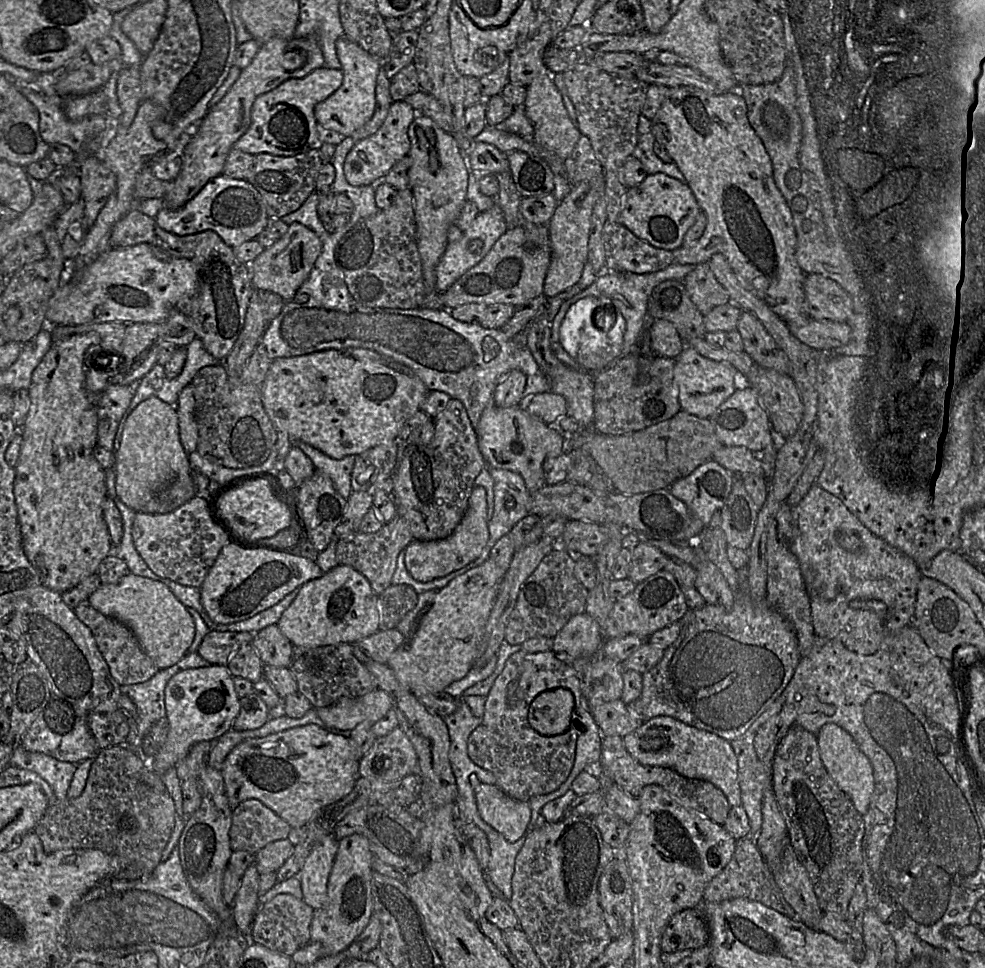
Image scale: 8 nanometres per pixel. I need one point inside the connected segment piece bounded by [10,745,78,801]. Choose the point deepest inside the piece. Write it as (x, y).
(58, 774)

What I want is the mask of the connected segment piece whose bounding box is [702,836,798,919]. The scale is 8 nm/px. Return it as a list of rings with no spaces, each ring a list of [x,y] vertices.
[[[747,836],[736,840],[735,850],[731,859],[705,887],[702,904],[718,904],[735,898],[745,898],[759,902],[780,914],[792,919],[798,919],[795,911],[786,902],[775,883],[771,870],[759,852],[755,840]]]

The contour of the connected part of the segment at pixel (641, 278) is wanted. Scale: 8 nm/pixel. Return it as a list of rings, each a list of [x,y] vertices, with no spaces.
[[[672,263],[663,270],[637,274],[631,272],[605,271],[600,273],[597,279],[588,288],[568,299],[561,306],[561,310],[555,317],[552,326],[551,343],[559,341],[560,325],[571,305],[585,297],[596,297],[601,302],[601,306],[595,310],[595,315],[591,317],[591,325],[605,335],[605,344],[601,347],[601,361],[603,366],[608,367],[634,350],[641,336],[649,326],[648,301],[657,285],[666,280],[684,281],[684,278],[695,269],[693,264]]]

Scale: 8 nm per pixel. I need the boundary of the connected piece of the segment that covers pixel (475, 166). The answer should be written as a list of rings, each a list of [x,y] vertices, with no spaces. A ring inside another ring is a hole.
[[[475,142],[466,159],[471,171],[487,171],[490,175],[510,171],[507,153],[489,143]]]

